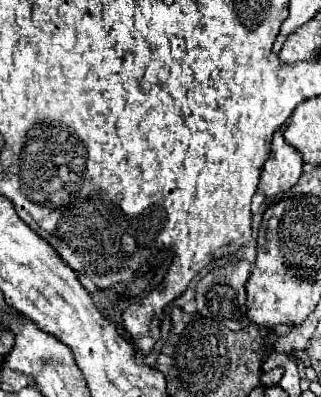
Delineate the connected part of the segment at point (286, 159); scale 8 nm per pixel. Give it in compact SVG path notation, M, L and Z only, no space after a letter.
M277 130L257 190L263 192L263 196L267 198L275 198L277 194L291 190L301 176L301 166L303 166L301 154L293 146L289 146L283 140L281 130Z

